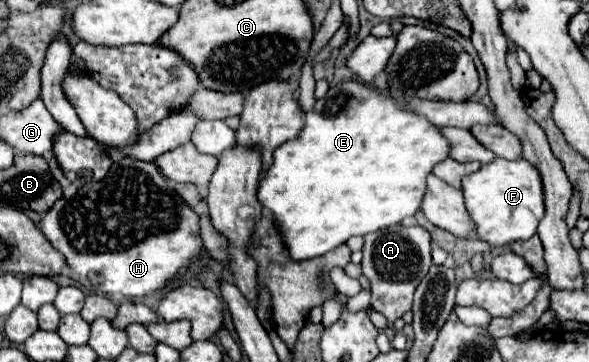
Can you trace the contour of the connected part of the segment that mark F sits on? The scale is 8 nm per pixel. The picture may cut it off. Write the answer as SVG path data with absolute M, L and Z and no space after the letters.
M494 159L482 165L480 171L464 177L462 191L466 209L472 221L478 225L478 237L494 247L508 245L512 241L528 239L536 235L538 223L544 217L544 185L536 165L520 159Z

